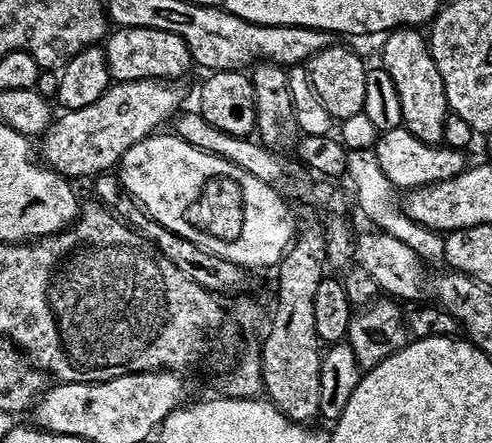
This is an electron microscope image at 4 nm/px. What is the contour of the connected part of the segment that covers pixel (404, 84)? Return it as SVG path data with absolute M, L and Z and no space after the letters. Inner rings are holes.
M401 28L388 31L383 39L384 51L381 52L382 69L394 80L394 89L402 103L402 124L418 140L431 146L443 143L444 125L449 116L446 100L446 84L434 64L428 39L416 28Z

